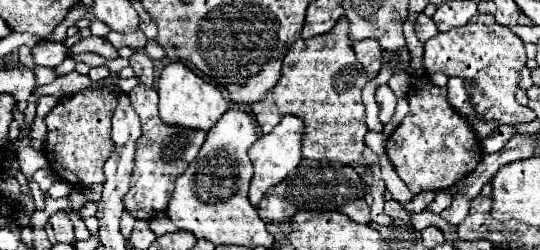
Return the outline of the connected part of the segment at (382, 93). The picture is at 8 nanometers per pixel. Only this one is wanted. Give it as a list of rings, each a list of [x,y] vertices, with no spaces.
[[[380,86],[376,90],[376,102],[378,102],[378,108],[380,108],[380,122],[382,124],[388,124],[392,114],[394,114],[394,108],[396,108],[396,96],[392,94],[392,90],[388,86]]]

